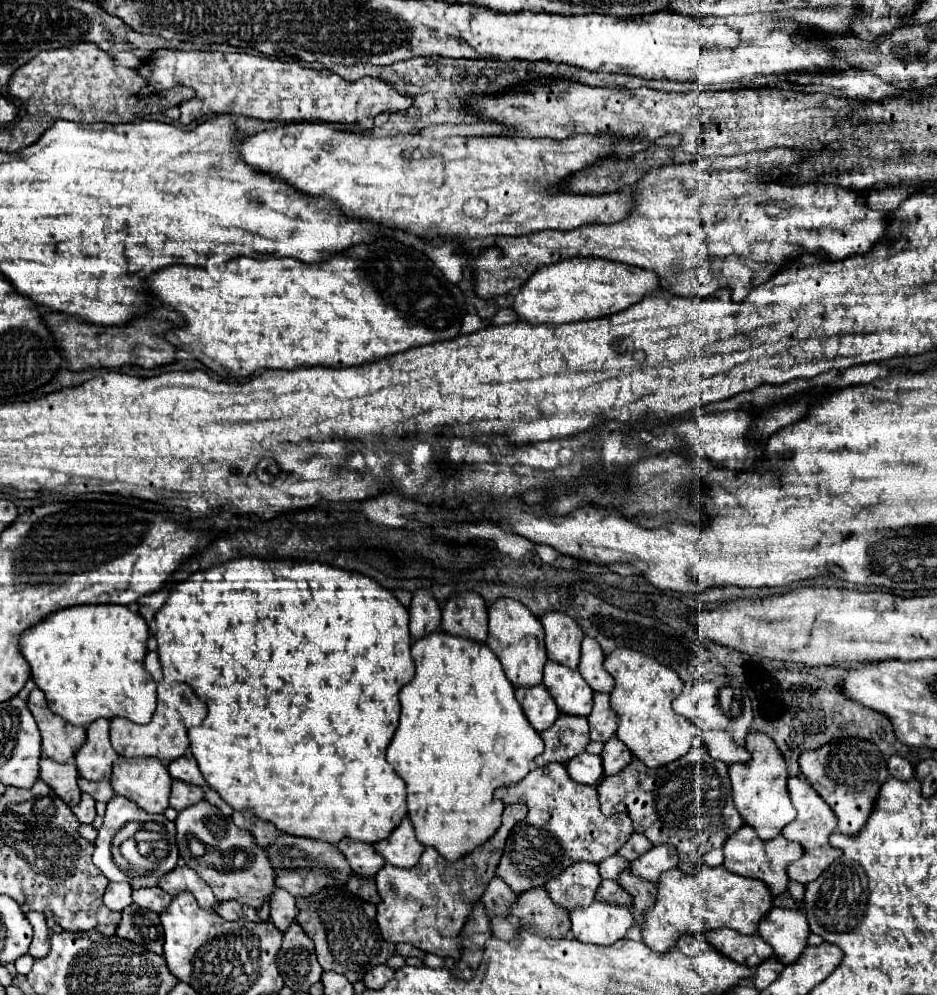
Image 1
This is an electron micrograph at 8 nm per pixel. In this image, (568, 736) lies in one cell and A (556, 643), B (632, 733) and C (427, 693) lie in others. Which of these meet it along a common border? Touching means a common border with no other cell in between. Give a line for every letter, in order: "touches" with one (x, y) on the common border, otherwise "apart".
A: apart
B: apart
C: touches (543, 749)

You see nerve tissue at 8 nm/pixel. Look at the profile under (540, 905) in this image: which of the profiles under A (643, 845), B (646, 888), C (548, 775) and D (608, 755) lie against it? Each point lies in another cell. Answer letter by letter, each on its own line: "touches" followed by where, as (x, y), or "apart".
A: apart
B: apart
C: touches (529, 888)
D: apart

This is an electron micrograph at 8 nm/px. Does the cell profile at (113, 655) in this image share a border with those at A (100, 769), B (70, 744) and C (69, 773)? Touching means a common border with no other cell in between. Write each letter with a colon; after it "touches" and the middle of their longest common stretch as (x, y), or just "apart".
A: touches (97, 719)
B: touches (55, 713)
C: apart

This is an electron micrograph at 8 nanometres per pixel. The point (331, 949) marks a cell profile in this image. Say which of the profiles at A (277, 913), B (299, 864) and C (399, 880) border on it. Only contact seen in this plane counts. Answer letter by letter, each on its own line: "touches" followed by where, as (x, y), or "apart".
A: touches (297, 908)
B: touches (320, 890)
C: touches (379, 927)

